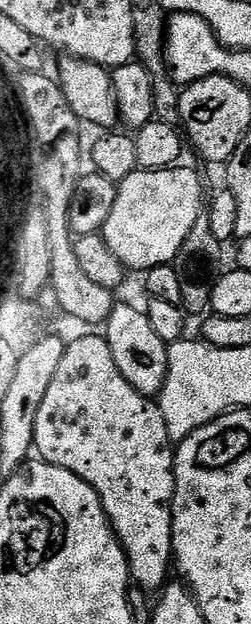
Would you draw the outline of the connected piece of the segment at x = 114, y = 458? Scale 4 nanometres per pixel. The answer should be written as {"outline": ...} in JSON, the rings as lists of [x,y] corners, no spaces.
{"outline":[[[72,339],[68,343],[65,358],[61,358],[61,366],[37,414],[34,451],[37,456],[39,452],[42,463],[61,466],[97,490],[111,529],[127,555],[132,581],[147,592],[158,593],[168,583],[167,567],[170,569],[173,564],[171,503],[175,497],[175,448],[158,403],[125,382],[106,339]]]}

